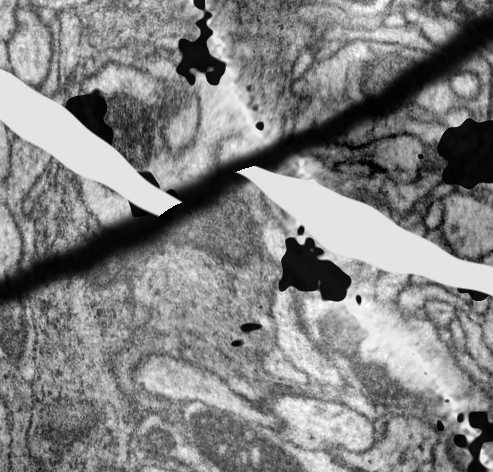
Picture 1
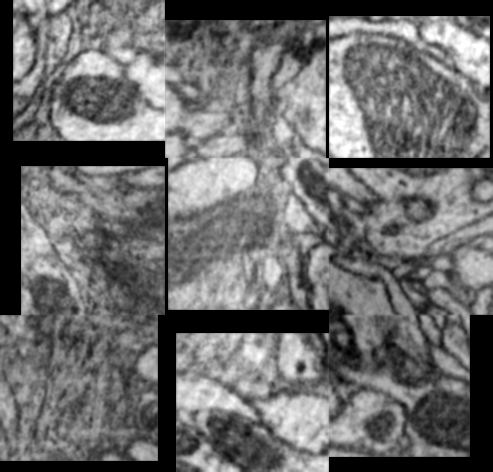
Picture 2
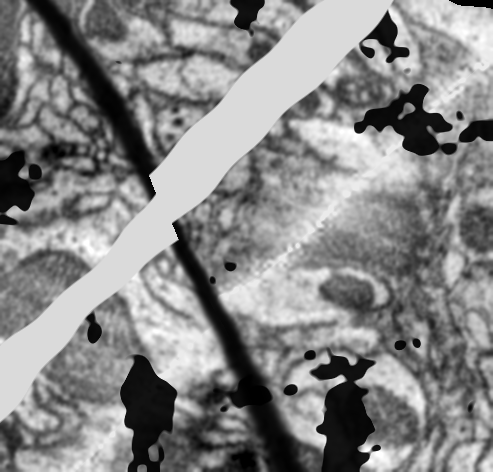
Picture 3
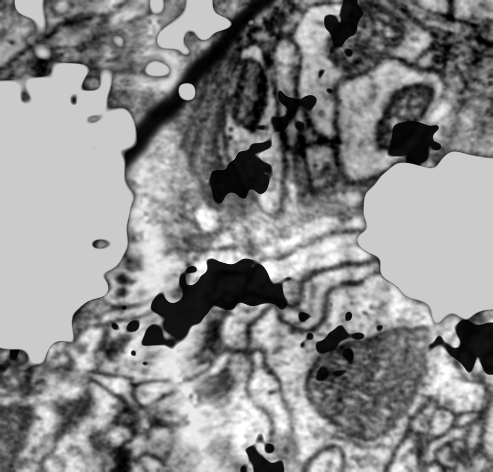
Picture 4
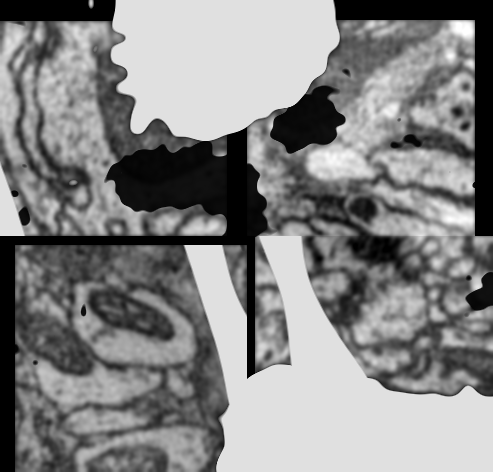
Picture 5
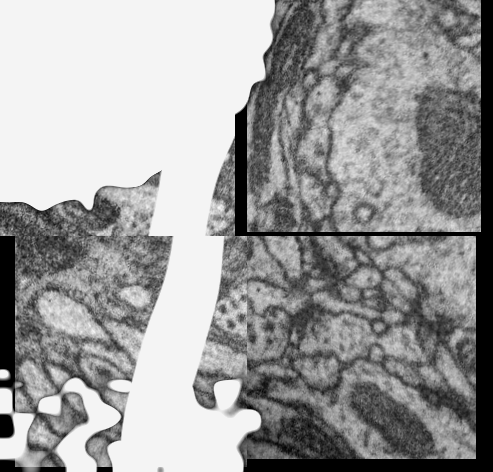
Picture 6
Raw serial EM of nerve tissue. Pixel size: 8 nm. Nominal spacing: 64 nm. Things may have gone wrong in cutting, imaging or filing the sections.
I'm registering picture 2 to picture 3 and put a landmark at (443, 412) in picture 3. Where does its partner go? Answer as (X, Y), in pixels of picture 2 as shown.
(31, 106)

